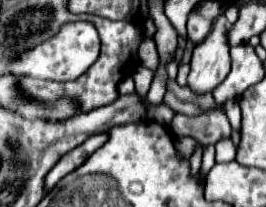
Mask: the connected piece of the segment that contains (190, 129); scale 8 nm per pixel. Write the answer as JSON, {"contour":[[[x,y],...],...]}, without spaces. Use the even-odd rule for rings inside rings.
{"contour":[[[214,108],[210,112],[202,112],[198,116],[182,116],[176,114],[170,124],[172,134],[176,136],[192,136],[202,146],[216,144],[220,138],[228,138],[232,132],[232,126],[226,118],[226,114],[220,108]]]}

